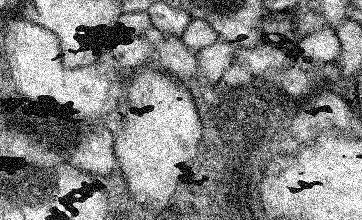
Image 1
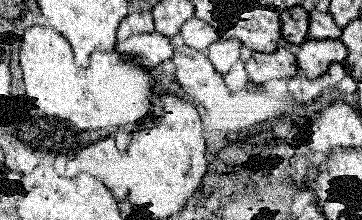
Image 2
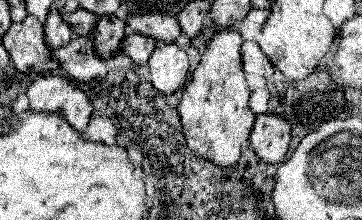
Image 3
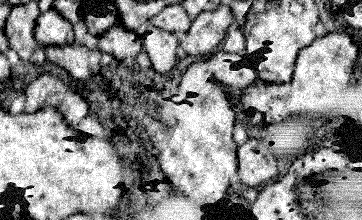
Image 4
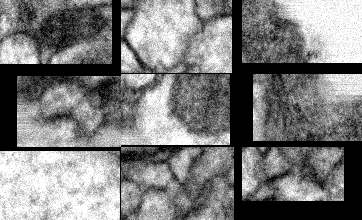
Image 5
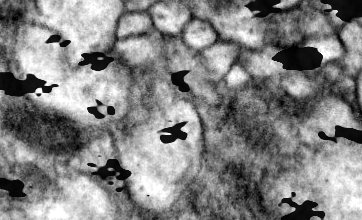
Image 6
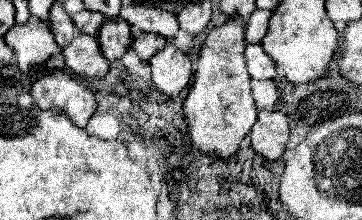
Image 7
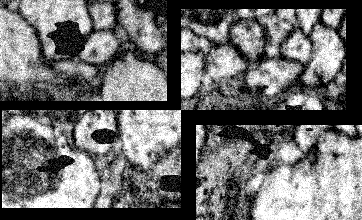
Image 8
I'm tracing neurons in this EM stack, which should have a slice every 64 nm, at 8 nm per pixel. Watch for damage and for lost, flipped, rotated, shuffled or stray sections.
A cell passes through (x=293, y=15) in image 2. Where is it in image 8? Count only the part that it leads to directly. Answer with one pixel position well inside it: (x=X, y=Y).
(x=249, y=37)

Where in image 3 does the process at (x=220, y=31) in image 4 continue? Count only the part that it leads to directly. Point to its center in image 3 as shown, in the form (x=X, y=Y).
(x=226, y=12)

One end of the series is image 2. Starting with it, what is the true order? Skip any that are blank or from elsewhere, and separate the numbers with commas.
2, 6, 1, 4, 8, 5, 3, 7

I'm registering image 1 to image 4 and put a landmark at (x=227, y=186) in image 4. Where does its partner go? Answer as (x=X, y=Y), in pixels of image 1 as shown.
(x=125, y=171)

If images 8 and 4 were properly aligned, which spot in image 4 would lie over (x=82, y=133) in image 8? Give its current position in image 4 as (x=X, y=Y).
(x=271, y=161)

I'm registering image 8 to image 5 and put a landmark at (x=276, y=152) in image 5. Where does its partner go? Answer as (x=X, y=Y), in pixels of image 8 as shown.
(x=291, y=33)

